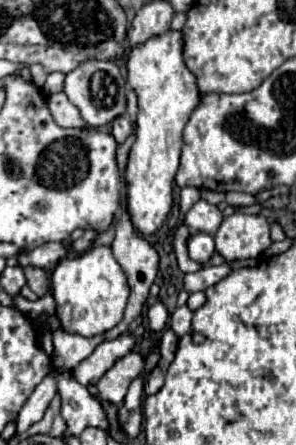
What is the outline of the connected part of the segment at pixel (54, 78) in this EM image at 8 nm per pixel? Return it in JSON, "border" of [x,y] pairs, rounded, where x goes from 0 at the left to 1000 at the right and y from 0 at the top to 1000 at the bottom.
{"border":[[[179,162],[159,171],[159,184],[145,193],[145,207],[152,211],[186,211],[186,207],[206,207],[213,202],[213,171],[220,166],[199,166],[199,162]]]}

